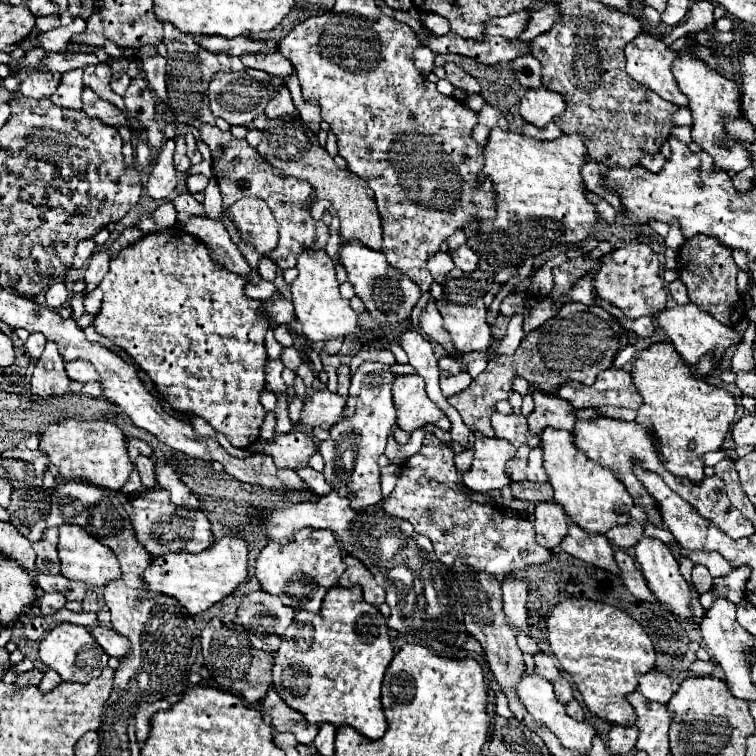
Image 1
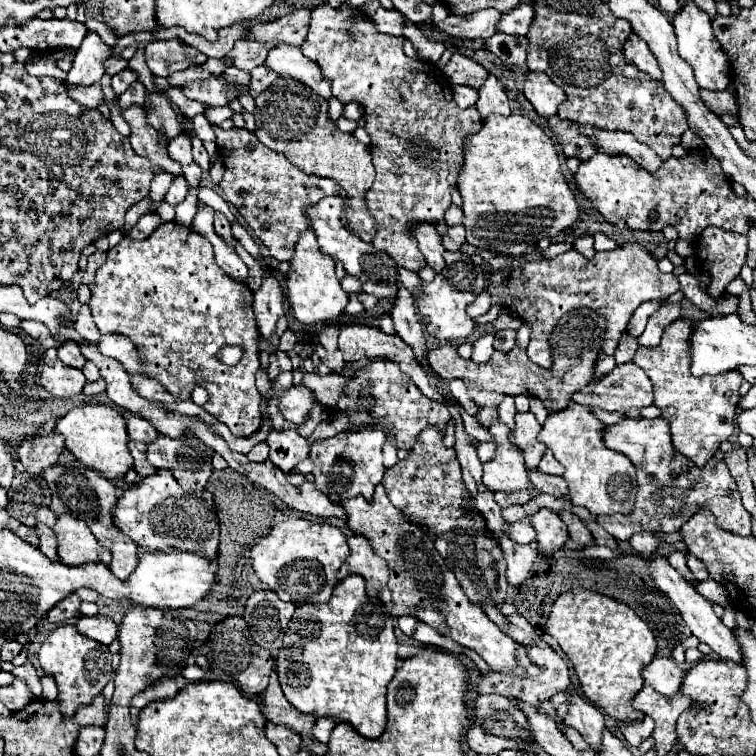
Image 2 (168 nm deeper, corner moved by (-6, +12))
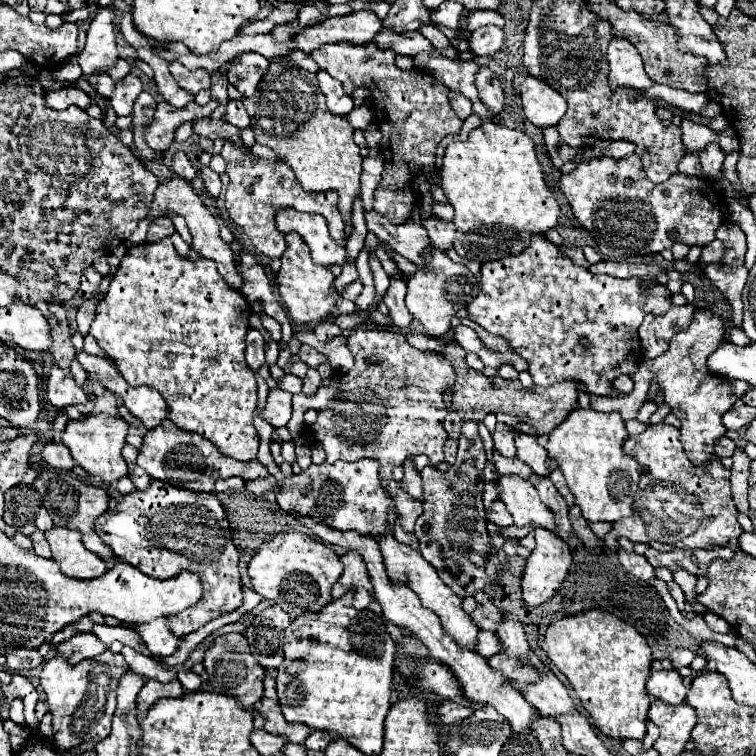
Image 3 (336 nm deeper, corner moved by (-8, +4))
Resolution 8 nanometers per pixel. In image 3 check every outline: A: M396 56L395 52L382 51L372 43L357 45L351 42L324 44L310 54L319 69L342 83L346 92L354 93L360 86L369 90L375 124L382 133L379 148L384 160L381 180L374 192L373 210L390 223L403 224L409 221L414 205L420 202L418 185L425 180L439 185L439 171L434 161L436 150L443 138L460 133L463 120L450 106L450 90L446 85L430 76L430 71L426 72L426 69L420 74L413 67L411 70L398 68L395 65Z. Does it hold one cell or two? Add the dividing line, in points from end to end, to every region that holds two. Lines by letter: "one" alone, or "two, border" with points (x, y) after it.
A: one

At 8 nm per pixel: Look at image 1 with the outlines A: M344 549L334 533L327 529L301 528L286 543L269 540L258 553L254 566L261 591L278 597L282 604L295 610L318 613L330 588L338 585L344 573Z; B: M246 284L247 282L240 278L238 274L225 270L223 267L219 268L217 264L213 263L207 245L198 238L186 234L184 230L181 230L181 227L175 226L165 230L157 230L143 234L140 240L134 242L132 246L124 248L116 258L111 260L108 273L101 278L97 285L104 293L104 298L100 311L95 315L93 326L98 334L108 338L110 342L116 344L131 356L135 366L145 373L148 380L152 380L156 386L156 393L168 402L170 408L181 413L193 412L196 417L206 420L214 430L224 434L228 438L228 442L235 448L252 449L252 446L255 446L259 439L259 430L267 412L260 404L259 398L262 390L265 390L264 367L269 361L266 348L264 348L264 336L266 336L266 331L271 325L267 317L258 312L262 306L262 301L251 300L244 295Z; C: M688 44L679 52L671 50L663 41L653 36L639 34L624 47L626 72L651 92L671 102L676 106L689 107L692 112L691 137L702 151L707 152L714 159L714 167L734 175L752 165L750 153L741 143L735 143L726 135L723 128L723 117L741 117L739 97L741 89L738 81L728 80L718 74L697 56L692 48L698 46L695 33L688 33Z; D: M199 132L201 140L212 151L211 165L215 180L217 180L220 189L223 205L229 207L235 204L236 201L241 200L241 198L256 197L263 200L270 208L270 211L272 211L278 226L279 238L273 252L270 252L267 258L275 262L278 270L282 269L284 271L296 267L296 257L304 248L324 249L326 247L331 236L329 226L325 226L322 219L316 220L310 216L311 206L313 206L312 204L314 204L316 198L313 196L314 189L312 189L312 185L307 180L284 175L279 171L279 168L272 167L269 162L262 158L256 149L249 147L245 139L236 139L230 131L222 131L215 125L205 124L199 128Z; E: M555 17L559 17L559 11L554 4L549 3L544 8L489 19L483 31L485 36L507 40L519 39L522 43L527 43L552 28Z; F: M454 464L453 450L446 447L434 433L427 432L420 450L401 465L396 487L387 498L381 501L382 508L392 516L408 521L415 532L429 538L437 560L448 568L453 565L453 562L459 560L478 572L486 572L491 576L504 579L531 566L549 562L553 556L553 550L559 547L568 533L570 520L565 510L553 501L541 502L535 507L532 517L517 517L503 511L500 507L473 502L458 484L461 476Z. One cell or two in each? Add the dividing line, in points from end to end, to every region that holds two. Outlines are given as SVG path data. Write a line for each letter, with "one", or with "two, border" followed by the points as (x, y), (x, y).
A: one
B: one
C: two, border (677, 52), (670, 68), (674, 82), (687, 97), (687, 105)
D: one
E: two, border (532, 10), (527, 15), (526, 22), (517, 38)
F: two, border (530, 517), (534, 538), (542, 546), (552, 551)

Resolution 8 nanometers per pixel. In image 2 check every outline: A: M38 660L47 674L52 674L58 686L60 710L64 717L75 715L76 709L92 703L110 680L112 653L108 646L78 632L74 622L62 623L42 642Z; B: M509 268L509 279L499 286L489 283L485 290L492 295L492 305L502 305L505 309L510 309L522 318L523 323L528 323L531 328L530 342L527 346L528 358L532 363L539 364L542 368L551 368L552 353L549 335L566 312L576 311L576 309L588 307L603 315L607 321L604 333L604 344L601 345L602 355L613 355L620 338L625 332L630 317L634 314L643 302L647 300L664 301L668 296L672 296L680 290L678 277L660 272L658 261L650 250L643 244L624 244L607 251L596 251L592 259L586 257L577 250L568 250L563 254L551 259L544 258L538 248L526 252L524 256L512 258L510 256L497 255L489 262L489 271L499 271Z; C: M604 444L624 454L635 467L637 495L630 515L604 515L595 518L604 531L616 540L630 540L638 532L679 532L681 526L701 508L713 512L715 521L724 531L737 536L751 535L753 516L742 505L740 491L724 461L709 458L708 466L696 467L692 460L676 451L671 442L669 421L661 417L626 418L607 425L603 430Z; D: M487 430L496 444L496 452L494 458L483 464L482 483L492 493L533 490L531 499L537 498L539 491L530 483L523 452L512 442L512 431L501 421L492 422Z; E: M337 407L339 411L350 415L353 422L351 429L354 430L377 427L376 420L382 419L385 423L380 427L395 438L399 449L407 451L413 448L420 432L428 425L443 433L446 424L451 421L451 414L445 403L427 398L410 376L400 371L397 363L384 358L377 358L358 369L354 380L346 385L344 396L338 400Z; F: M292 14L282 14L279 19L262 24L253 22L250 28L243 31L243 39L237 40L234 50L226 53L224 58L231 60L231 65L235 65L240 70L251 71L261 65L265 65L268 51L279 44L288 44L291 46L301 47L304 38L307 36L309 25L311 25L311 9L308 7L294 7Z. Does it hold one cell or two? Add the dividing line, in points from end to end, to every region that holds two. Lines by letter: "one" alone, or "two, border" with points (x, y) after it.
A: one
B: one
C: one
D: one
E: one
F: two, border (243, 39), (266, 41), (275, 45)

